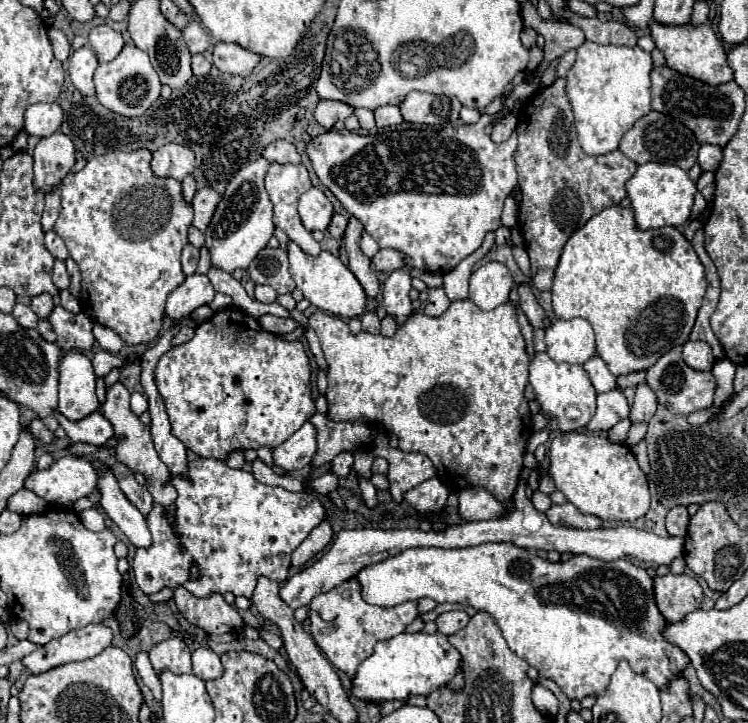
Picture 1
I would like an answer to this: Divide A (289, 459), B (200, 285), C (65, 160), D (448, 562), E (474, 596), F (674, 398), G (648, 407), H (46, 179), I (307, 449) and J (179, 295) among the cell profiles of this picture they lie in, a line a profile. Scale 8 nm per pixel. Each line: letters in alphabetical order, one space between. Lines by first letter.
A I
B J
C H
D E
F
G

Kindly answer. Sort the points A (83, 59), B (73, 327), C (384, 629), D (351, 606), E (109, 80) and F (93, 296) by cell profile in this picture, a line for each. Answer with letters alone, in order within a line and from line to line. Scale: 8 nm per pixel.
A
B
C D
E
F

